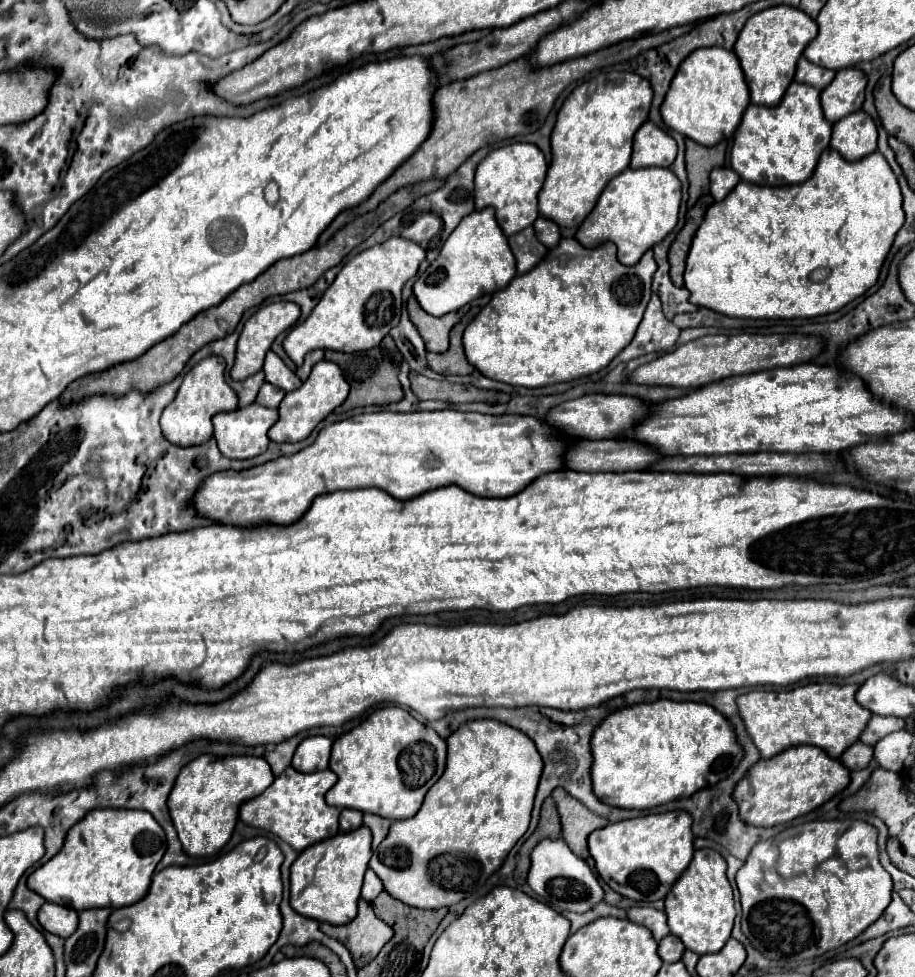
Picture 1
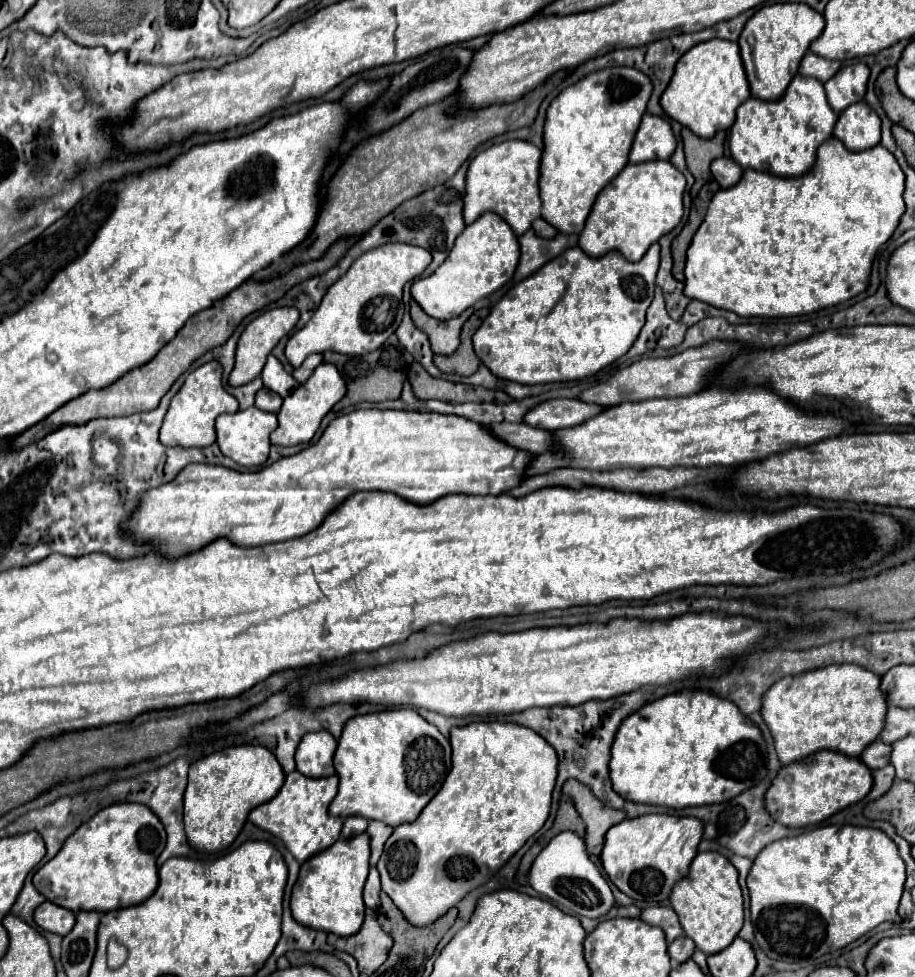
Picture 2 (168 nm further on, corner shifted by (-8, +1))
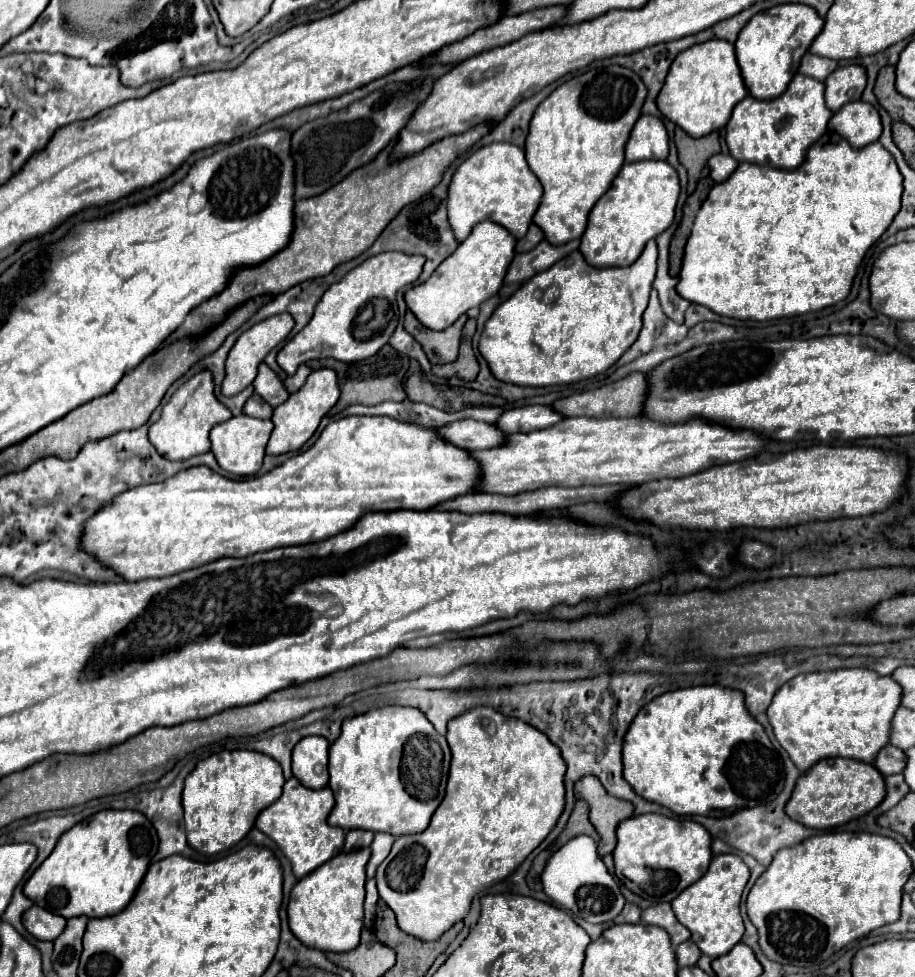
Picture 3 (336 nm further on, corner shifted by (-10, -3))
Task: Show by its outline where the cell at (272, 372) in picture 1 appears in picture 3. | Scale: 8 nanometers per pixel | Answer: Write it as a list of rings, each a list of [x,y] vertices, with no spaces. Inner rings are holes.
[[[260,364],[258,376],[254,378],[252,386],[254,386],[254,392],[256,392],[258,396],[262,396],[272,408],[278,406],[278,404],[282,404],[282,402],[290,396],[290,394],[286,392],[284,384],[278,380],[278,376],[276,376],[266,364]]]

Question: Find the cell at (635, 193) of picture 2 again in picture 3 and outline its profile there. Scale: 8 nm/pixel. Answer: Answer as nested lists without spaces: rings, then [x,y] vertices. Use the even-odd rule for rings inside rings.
[[[642,160],[624,164],[608,192],[590,212],[588,228],[580,240],[580,252],[584,254],[586,262],[594,264],[596,268],[630,266],[644,250],[644,244],[674,222],[678,196],[680,180],[676,170],[666,160]]]

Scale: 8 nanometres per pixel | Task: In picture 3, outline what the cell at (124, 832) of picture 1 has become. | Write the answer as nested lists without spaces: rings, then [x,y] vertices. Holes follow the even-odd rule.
[[[100,810],[90,818],[72,826],[68,832],[64,832],[64,836],[60,836],[48,860],[44,860],[34,870],[34,874],[26,880],[22,892],[36,906],[46,908],[48,912],[64,918],[74,918],[82,914],[88,918],[112,916],[116,912],[122,912],[128,906],[156,850],[158,850],[158,836],[152,824],[148,824],[148,818],[144,814],[136,810]]]

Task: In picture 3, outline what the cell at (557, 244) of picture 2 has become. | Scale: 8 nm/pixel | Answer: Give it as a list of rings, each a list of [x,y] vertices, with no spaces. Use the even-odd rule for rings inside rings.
[[[542,240],[534,250],[514,256],[514,260],[508,268],[508,274],[504,278],[504,284],[526,282],[534,274],[550,268],[552,264],[556,264],[558,260],[562,260],[566,254],[570,254],[576,248],[578,248],[578,240],[574,240],[570,244],[564,244],[564,246],[552,246],[552,244]]]

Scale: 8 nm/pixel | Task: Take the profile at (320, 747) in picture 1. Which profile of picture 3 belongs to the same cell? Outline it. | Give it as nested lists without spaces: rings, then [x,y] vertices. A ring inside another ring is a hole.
[[[302,738],[292,750],[292,772],[304,786],[324,788],[328,784],[328,740]]]

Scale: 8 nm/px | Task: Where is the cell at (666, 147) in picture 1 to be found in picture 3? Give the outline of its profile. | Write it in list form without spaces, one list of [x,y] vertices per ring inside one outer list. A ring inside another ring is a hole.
[[[642,114],[626,142],[626,162],[638,160],[666,160],[668,132],[660,118]]]

